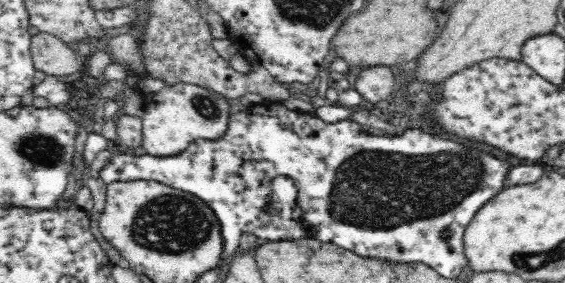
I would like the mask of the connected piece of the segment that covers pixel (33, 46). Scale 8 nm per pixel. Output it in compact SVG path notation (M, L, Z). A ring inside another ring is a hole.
M44 33L33 35L30 41L30 54L34 68L48 76L71 75L83 70L77 61L76 51L67 46L58 36Z

